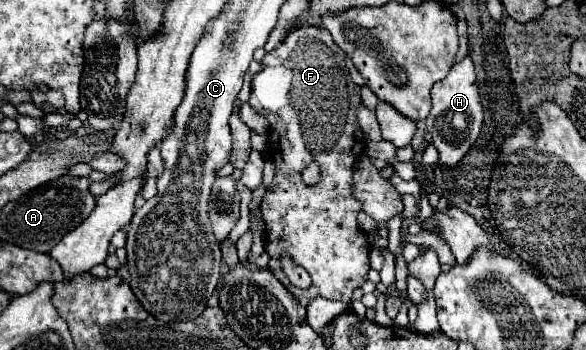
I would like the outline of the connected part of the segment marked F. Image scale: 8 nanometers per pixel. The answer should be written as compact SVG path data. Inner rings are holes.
M322 27L288 33L288 37L264 57L262 65L266 63L286 67L288 73L286 81L258 81L262 87L250 93L250 107L272 125L268 153L276 165L276 175L260 203L266 223L264 251L270 255L268 269L304 307L312 297L350 303L352 291L368 279L370 271L370 245L356 221L362 203L352 193L354 163L366 147L364 133L356 121L360 87L352 83L344 67L344 51ZM310 161L320 165L320 181L316 185L302 181L302 171ZM282 251L290 253L294 265L308 271L312 277L308 289L298 289L286 281L278 261Z

